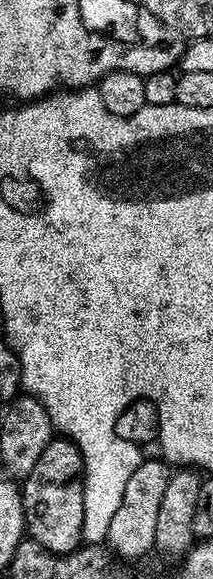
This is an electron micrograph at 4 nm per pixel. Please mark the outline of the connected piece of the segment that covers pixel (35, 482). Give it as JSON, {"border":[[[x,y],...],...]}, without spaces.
{"border":[[[64,437],[53,438],[43,449],[35,469],[20,484],[28,538],[56,555],[66,555],[82,546],[84,484],[85,466],[77,444]]]}

